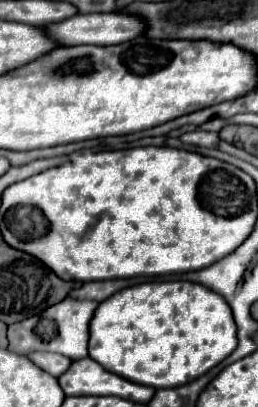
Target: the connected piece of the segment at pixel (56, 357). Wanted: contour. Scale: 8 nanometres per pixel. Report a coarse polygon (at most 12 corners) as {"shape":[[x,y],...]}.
{"shape":[[31,352],[41,370],[61,376],[71,364],[69,358],[53,352]]}

